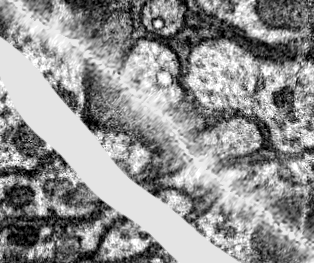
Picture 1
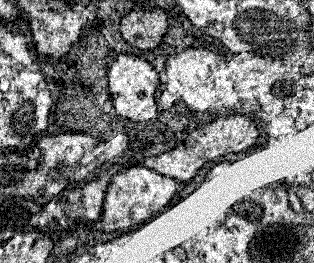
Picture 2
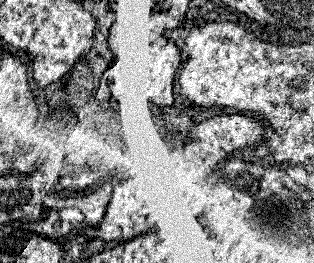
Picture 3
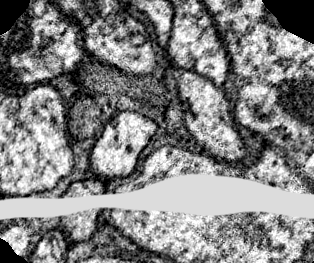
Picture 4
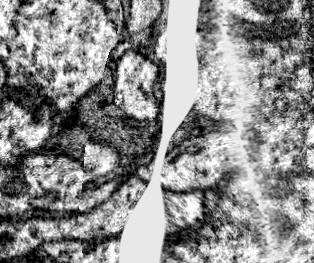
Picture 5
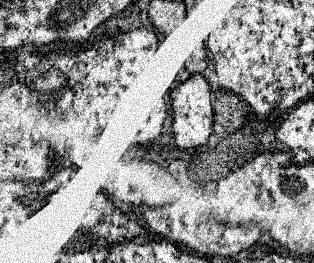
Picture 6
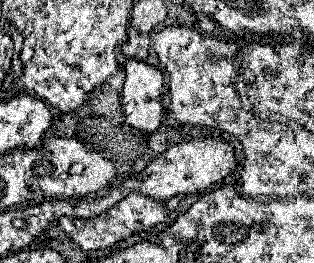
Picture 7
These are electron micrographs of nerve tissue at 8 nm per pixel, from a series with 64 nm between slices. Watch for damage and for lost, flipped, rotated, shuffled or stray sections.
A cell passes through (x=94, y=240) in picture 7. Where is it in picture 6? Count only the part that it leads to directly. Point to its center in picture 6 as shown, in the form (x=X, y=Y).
(x=182, y=222)

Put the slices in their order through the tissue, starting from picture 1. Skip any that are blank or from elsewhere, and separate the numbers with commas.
1, 2, 3, 4, 5, 6, 7

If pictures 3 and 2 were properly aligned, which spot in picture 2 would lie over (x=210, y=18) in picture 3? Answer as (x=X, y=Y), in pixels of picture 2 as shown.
(x=183, y=42)

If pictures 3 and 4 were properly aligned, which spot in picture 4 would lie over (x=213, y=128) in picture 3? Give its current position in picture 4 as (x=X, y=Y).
(x=204, y=133)

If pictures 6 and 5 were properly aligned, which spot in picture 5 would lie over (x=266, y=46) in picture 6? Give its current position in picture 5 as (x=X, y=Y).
(x=56, y=49)

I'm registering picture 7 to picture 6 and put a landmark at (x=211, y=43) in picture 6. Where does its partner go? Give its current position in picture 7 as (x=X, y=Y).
(x=123, y=26)

